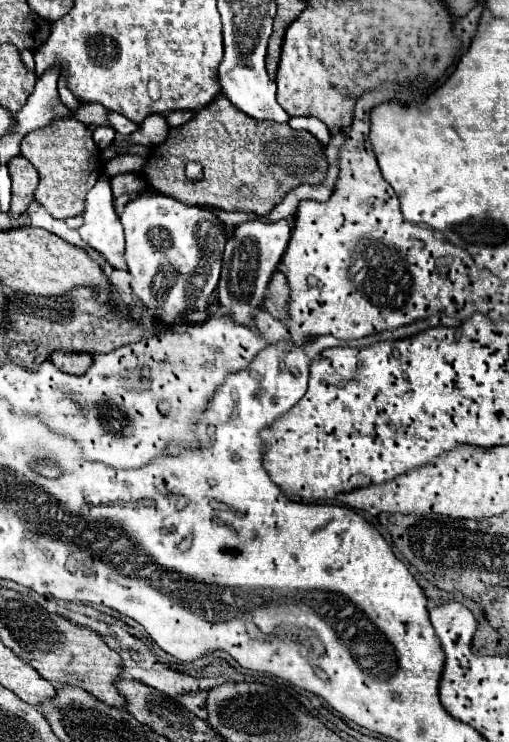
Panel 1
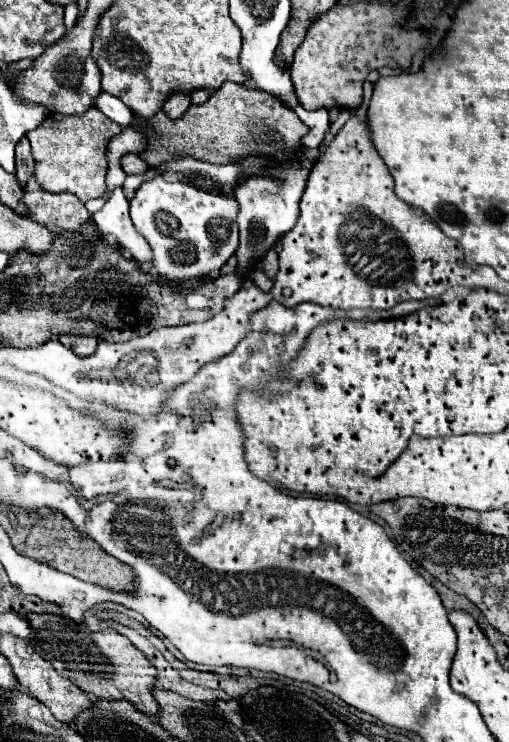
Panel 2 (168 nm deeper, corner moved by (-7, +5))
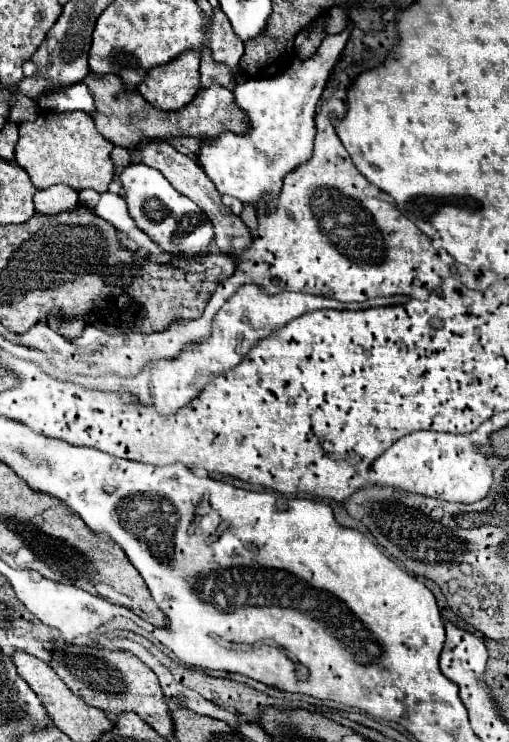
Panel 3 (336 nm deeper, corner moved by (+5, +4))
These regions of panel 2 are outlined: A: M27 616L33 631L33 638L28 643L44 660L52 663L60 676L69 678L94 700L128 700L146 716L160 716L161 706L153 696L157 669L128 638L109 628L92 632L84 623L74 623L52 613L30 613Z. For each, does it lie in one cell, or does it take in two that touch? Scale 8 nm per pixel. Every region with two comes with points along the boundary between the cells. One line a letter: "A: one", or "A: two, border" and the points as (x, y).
A: one

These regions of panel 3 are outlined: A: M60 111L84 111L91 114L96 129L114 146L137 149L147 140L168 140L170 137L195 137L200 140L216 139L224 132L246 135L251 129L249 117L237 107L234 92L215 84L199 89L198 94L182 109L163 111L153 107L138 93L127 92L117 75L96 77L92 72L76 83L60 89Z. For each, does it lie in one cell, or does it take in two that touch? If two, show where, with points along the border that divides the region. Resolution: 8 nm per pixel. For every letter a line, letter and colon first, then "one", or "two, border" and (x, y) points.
A: two, border (82, 82), (88, 87), (95, 104), (95, 109), (91, 114)

